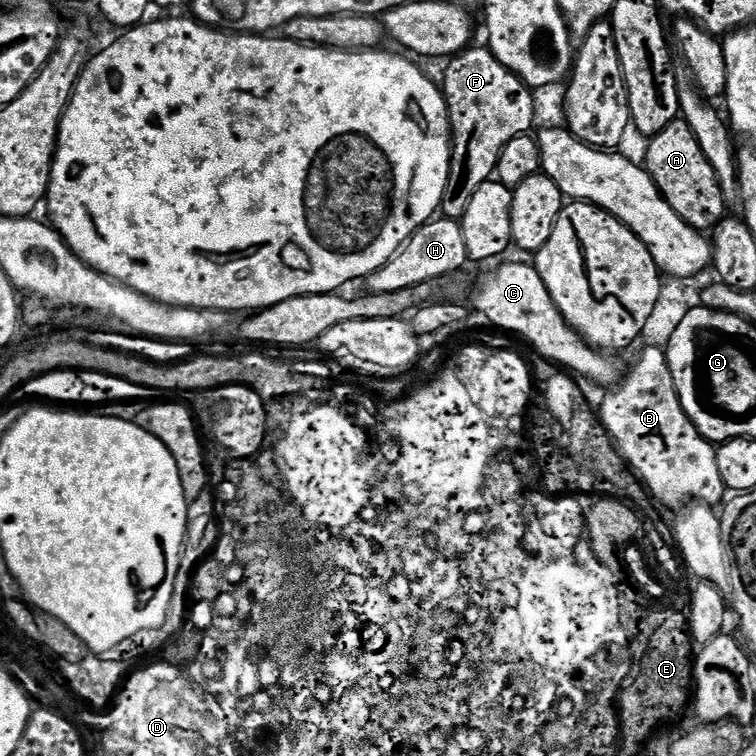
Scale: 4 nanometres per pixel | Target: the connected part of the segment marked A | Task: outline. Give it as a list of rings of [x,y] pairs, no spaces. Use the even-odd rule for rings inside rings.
[[[677,118],[657,136],[651,137],[647,144],[647,172],[652,176],[657,189],[674,212],[692,228],[715,229],[726,216],[724,212],[726,193],[716,177],[714,166],[710,166],[706,154],[702,154],[702,146],[698,146],[698,138],[694,138],[694,130],[690,130],[690,126],[684,119]]]

